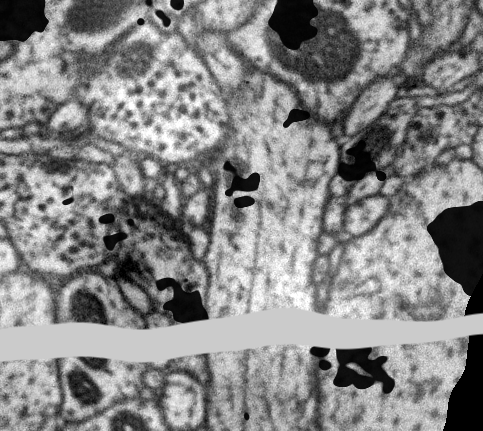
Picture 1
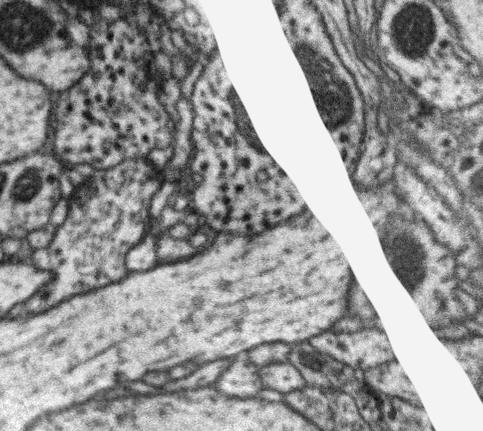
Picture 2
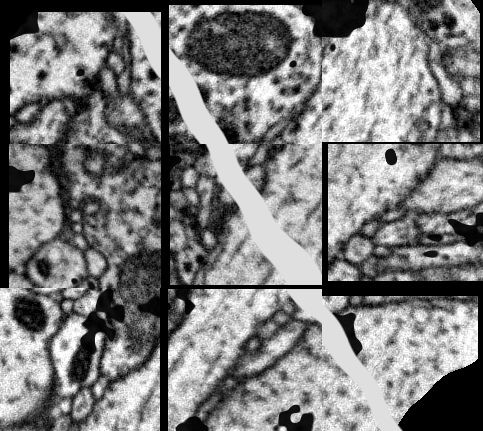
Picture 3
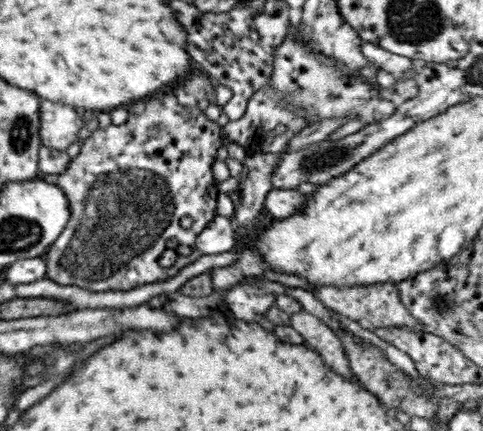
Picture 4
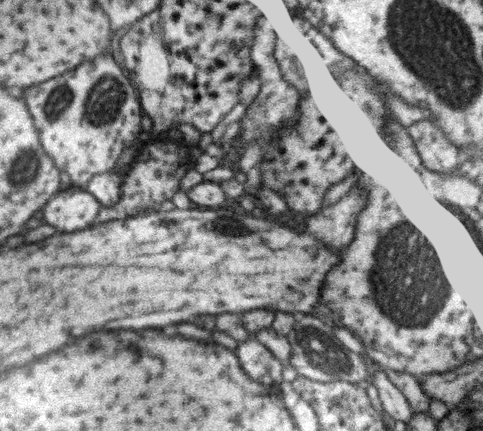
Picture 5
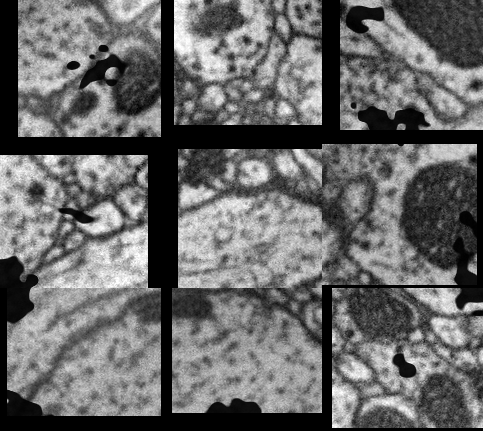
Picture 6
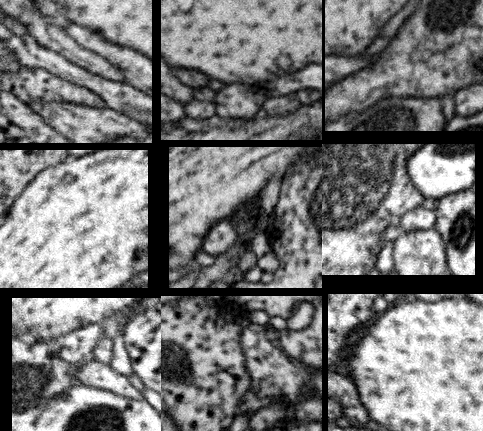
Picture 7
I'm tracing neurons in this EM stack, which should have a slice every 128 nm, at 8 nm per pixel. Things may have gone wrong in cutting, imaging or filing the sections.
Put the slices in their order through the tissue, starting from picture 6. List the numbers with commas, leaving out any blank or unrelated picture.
6, 5, 1, 2, 3, 7, 4

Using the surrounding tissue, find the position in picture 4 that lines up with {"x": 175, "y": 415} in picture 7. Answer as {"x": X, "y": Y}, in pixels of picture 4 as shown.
{"x": 331, "y": 32}

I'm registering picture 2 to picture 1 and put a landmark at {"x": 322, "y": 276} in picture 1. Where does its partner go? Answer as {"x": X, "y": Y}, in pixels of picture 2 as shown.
{"x": 157, "y": 383}

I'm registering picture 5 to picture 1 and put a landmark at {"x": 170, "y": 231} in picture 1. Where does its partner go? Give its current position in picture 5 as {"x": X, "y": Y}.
{"x": 187, "y": 175}

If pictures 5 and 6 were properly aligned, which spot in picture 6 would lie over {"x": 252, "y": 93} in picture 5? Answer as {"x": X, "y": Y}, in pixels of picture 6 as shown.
{"x": 284, "y": 43}

